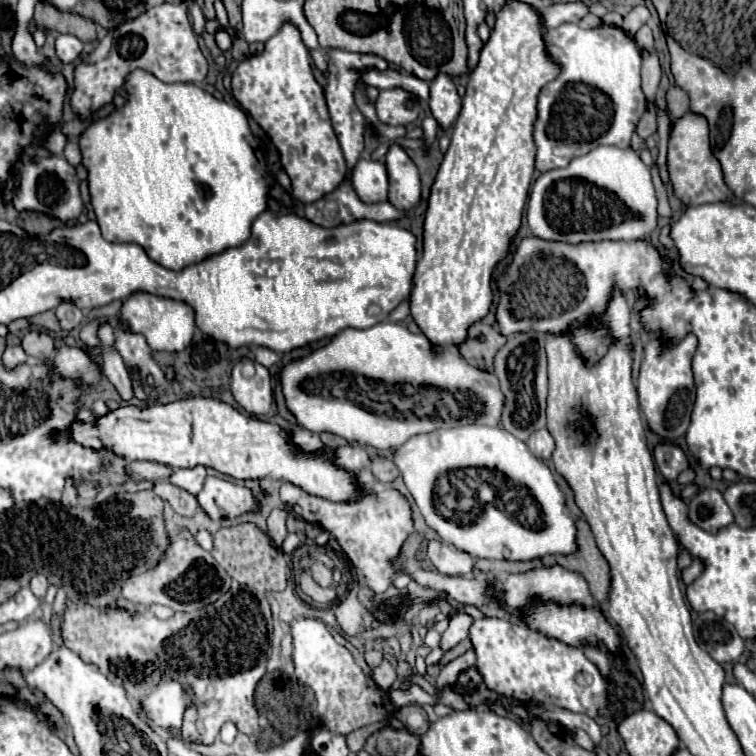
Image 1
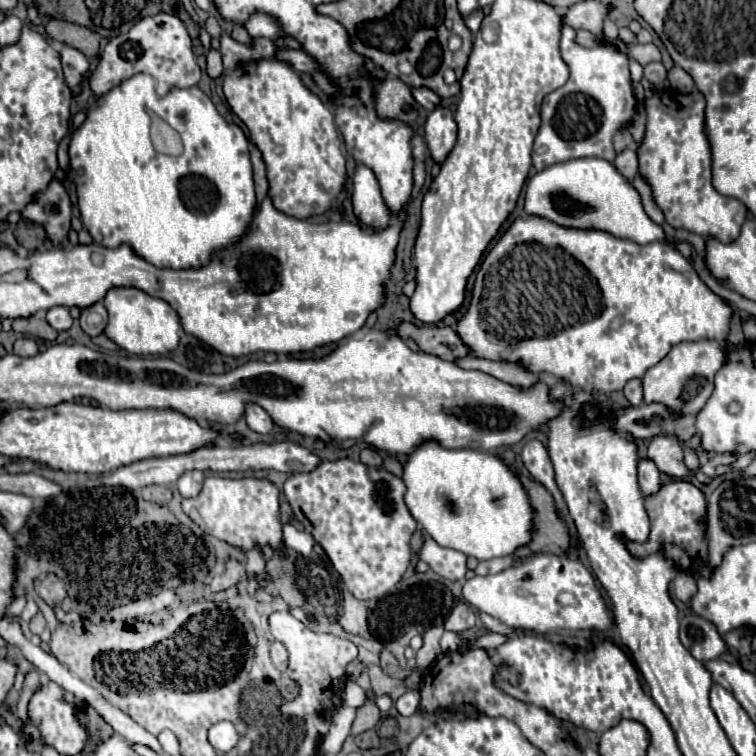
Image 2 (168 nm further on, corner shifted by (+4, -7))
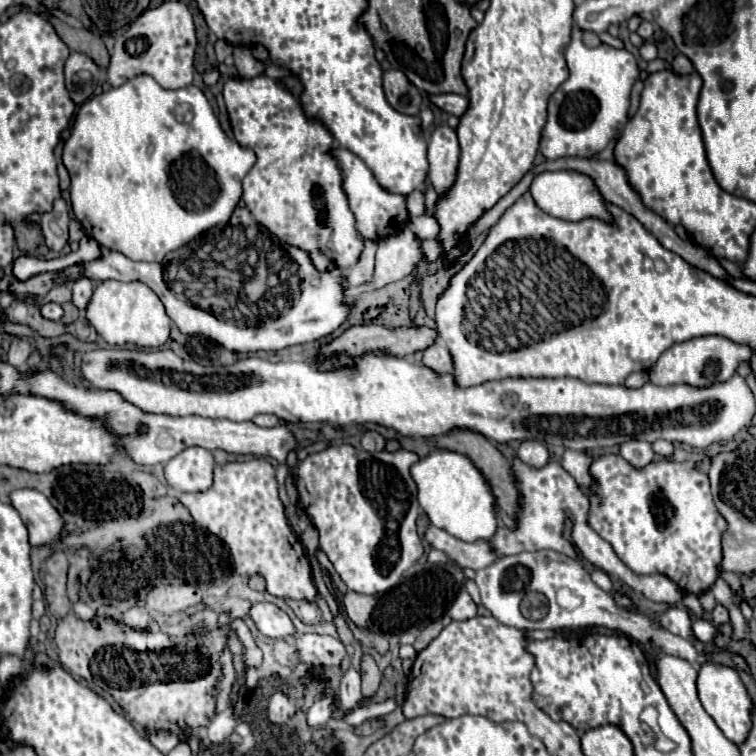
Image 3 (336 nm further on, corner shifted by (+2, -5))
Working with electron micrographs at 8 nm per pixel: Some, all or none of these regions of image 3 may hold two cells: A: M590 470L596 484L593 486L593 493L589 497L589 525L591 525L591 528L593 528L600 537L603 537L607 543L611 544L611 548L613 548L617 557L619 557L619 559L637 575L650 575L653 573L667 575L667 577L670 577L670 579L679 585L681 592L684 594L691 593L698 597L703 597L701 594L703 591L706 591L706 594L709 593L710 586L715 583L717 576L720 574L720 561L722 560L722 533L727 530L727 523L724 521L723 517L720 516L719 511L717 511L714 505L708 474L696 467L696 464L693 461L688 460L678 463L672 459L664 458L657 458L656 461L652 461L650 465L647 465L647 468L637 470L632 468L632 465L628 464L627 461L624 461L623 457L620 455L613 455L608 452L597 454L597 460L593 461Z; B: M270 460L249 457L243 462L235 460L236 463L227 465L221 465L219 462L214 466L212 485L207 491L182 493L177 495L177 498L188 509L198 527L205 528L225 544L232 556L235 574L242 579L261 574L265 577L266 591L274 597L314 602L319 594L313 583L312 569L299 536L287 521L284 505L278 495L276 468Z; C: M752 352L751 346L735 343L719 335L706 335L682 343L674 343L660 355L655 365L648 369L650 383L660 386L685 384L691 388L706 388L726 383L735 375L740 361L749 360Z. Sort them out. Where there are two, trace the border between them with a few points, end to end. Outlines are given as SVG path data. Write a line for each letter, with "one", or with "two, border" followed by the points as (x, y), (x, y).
A: one
B: one
C: one

